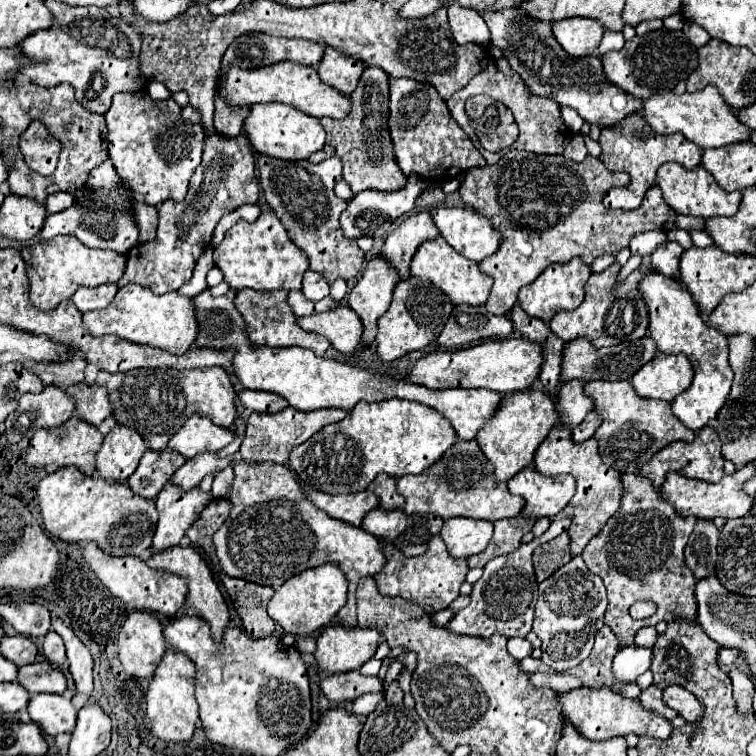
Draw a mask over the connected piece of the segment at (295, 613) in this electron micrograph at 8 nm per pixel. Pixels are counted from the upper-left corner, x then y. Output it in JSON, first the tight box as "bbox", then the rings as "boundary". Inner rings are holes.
{"bbox":[268,564,348,636],"boundary":[[[322,564],[318,568],[304,570],[302,574],[296,574],[288,578],[272,596],[268,604],[270,618],[284,628],[286,634],[294,636],[308,636],[320,628],[324,628],[338,610],[346,604],[346,588],[348,582],[342,574],[342,570],[334,564]]]}

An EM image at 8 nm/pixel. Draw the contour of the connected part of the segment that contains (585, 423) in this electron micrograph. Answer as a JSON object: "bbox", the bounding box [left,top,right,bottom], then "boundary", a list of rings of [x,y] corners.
{"bbox":[572,410,602,444],"boundary":[[[592,410],[592,412],[582,420],[582,424],[578,424],[578,426],[572,430],[574,442],[580,444],[580,442],[592,438],[594,432],[596,432],[596,428],[598,428],[600,424],[602,424],[602,416],[600,416],[596,410]]]}

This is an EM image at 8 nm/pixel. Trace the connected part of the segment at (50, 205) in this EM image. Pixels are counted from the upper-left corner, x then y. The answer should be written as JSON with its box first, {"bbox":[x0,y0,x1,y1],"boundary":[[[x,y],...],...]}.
{"bbox":[46,192,74,214],"boundary":[[[56,192],[56,194],[52,194],[52,196],[46,198],[46,208],[48,208],[50,214],[62,212],[62,210],[70,208],[72,204],[74,204],[74,196],[68,194],[68,192]]]}

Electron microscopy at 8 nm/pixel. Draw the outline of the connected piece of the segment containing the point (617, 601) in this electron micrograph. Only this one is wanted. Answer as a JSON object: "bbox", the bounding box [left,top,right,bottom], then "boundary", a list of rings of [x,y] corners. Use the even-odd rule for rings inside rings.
{"bbox":[584,474,696,642],"boundary":[[[624,474],[624,498],[616,516],[596,534],[584,548],[584,562],[590,572],[598,574],[608,590],[606,624],[624,642],[634,642],[634,634],[644,626],[656,626],[660,620],[672,622],[676,618],[696,620],[696,578],[684,562],[684,548],[696,518],[680,516],[676,508],[660,496],[660,490],[642,474]],[[638,600],[654,600],[658,610],[646,620],[634,620],[628,608]]]}

